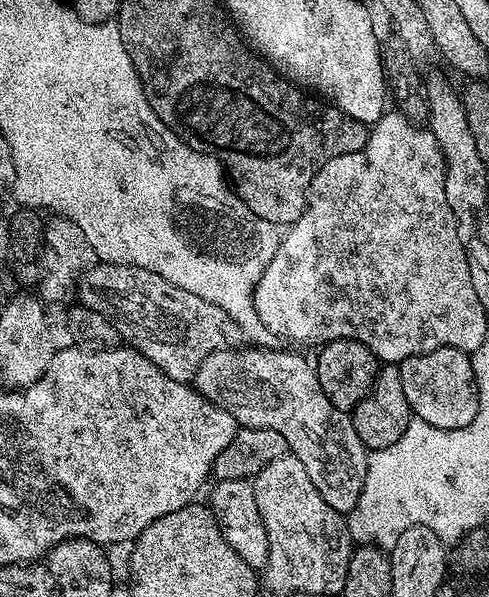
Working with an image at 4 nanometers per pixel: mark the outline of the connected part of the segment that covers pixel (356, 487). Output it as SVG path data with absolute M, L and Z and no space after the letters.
M237 346L223 348L210 354L198 366L194 377L194 387L210 404L217 404L234 414L237 425L246 428L269 428L278 430L282 438L286 438L288 452L298 457L306 466L314 486L321 492L322 498L334 510L347 514L358 502L362 494L362 486L366 482L369 449L364 447L362 438L358 438L358 430L354 430L354 422L349 413L338 410L322 394L322 386L318 386L316 369L304 356L296 352L275 352L275 347Z

